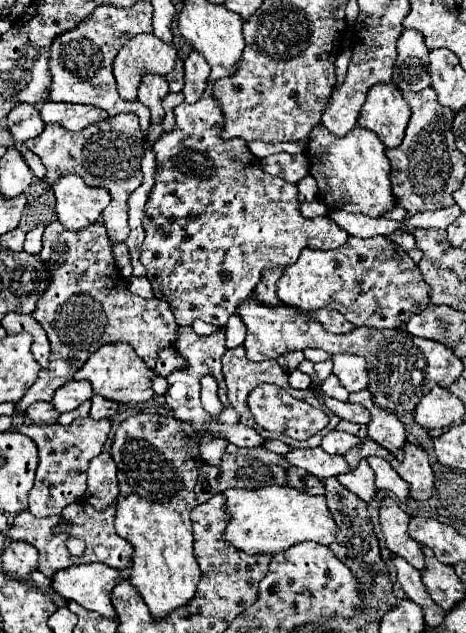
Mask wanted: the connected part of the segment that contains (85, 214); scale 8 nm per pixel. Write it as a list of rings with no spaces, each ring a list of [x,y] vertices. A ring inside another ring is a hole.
[[[64,174],[52,184],[60,224],[68,230],[82,230],[94,224],[110,202],[106,188],[88,186],[78,174]]]

